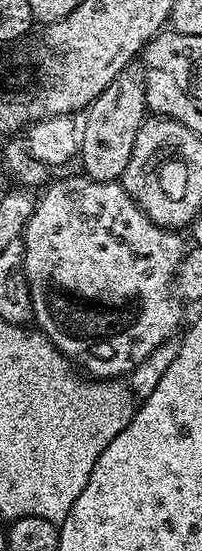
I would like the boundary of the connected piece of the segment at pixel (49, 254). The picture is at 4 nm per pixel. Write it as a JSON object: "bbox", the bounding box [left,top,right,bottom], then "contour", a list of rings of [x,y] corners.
{"bbox":[22,176,186,380],"contour":[[[87,176],[79,177],[60,178],[56,183],[53,181],[43,191],[45,194],[41,193],[37,197],[34,212],[24,229],[22,235],[24,278],[28,281],[28,291],[32,301],[32,318],[40,333],[51,340],[68,357],[68,361],[83,371],[87,377],[97,380],[120,380],[131,375],[132,369],[138,364],[142,364],[142,360],[146,360],[146,356],[150,356],[150,352],[154,352],[154,348],[163,346],[173,337],[172,333],[176,329],[178,329],[177,331],[181,329],[179,306],[181,303],[173,297],[173,294],[176,269],[180,266],[180,261],[184,259],[186,245],[184,246],[183,240],[179,238],[181,235],[177,231],[167,230],[165,226],[160,226],[154,220],[150,220],[150,216],[146,216],[146,212],[142,212],[142,208],[138,208],[138,204],[128,195],[126,188],[120,182],[99,182]]]}

